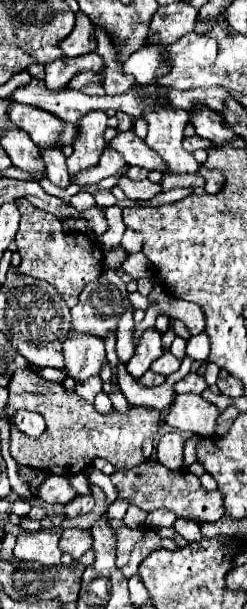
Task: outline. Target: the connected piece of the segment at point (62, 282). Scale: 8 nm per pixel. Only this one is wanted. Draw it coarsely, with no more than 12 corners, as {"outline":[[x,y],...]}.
{"outline":[[16,201],[16,273],[48,281],[74,307],[104,271],[102,247]]}

